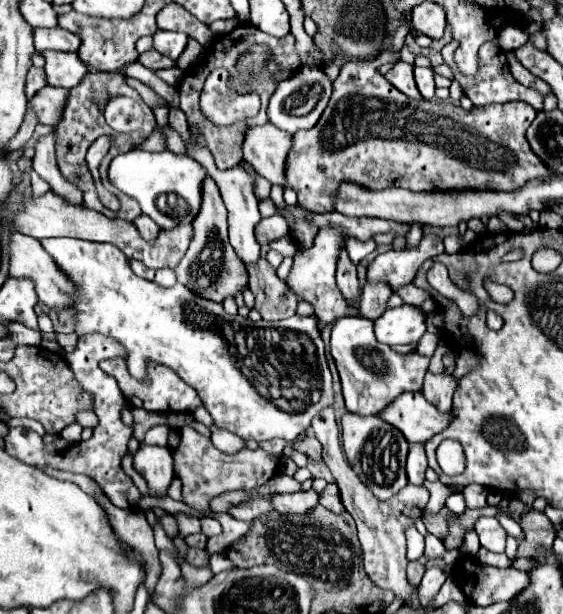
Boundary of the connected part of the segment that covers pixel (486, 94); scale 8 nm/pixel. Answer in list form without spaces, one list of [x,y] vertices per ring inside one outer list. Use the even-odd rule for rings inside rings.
[[[456,40],[450,41],[442,50],[441,54],[444,63],[448,63],[454,71],[454,79],[462,85],[462,91],[466,97],[470,97],[470,101],[476,105],[476,107],[482,107],[482,105],[492,105],[492,103],[508,103],[508,101],[524,101],[524,103],[530,103],[536,111],[542,111],[542,95],[534,89],[528,89],[524,85],[520,85],[512,73],[510,73],[510,67],[508,67],[508,61],[506,61],[505,52],[500,50],[494,43],[484,43],[478,51],[478,73],[468,77],[468,75],[462,75],[456,67],[454,61],[454,53],[459,47],[459,42]]]

